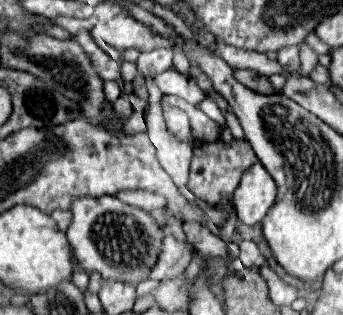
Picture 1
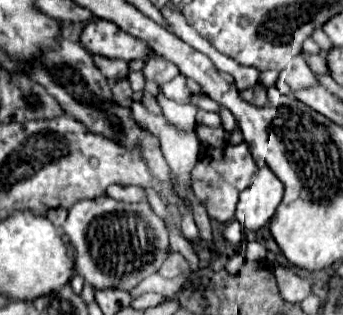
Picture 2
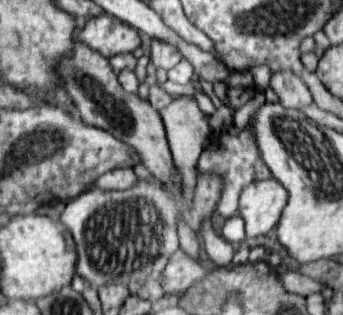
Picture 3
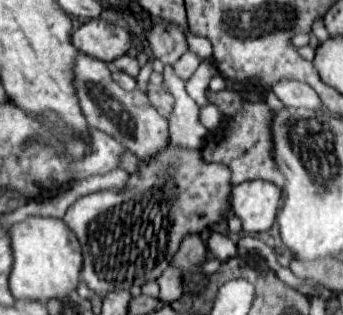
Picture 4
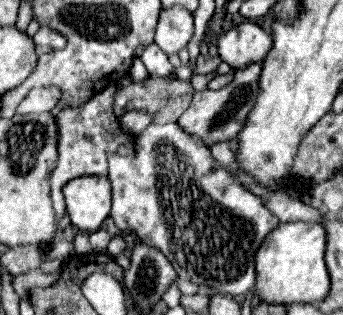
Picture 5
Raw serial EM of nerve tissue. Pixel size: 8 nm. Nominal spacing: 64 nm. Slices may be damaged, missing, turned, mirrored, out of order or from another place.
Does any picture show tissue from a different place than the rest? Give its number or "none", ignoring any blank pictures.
none

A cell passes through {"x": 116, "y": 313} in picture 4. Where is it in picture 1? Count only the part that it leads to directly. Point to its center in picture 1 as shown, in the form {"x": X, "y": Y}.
{"x": 117, "y": 299}

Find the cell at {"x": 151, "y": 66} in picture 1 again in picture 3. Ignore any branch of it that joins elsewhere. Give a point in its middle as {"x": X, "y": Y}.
{"x": 164, "y": 57}

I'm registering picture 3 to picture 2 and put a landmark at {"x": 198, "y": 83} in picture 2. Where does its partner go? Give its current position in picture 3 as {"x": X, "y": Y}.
{"x": 198, "y": 74}

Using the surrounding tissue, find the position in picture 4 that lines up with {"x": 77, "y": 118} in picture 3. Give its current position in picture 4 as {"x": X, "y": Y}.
{"x": 76, "y": 118}

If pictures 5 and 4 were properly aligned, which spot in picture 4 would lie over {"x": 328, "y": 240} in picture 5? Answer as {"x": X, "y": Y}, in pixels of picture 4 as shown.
{"x": 14, "y": 240}

